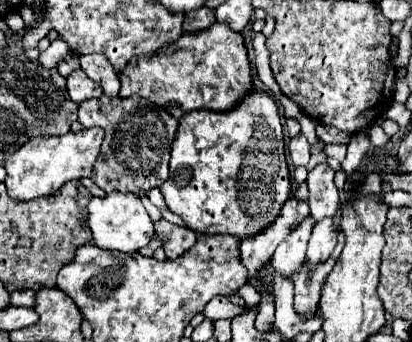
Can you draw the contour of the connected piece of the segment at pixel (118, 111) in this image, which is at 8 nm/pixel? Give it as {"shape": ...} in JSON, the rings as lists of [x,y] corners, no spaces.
{"shape":[[[101,96],[97,100],[85,100],[79,106],[79,122],[83,128],[99,126],[105,130],[101,154],[95,162],[91,180],[107,194],[133,192],[137,198],[141,198],[151,188],[159,188],[169,178],[169,152],[177,130],[177,120],[169,112],[137,96]]]}

